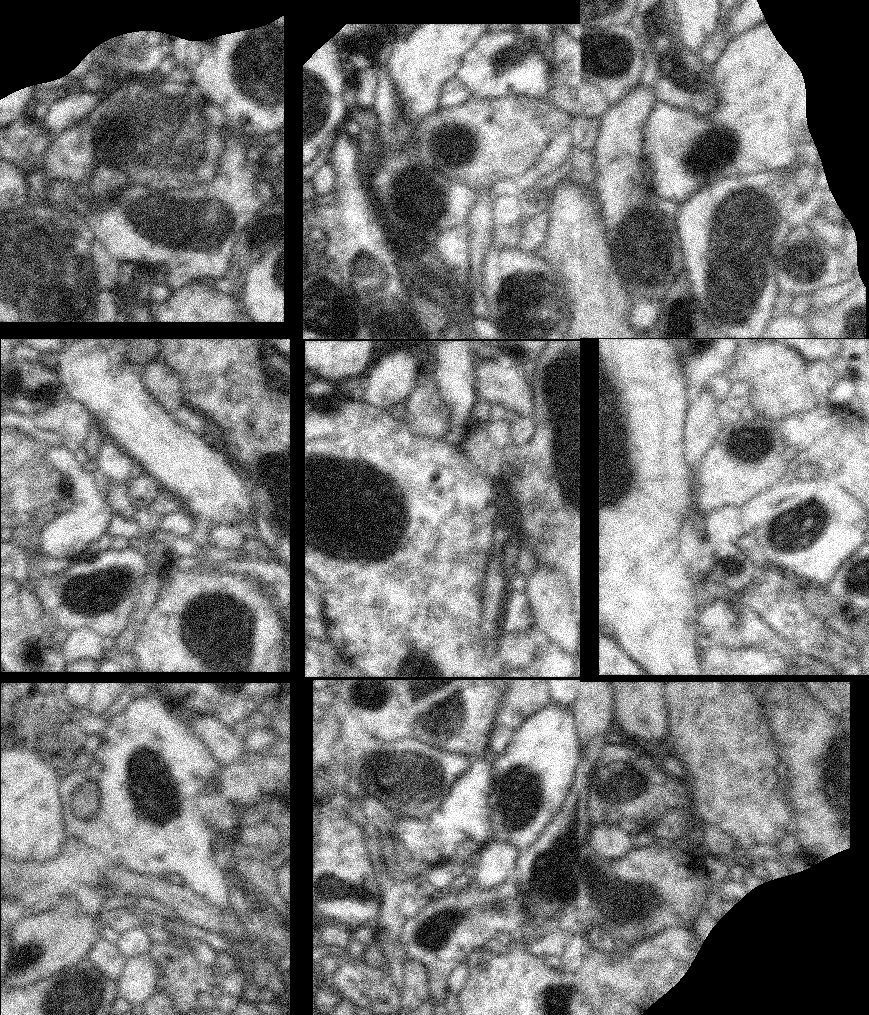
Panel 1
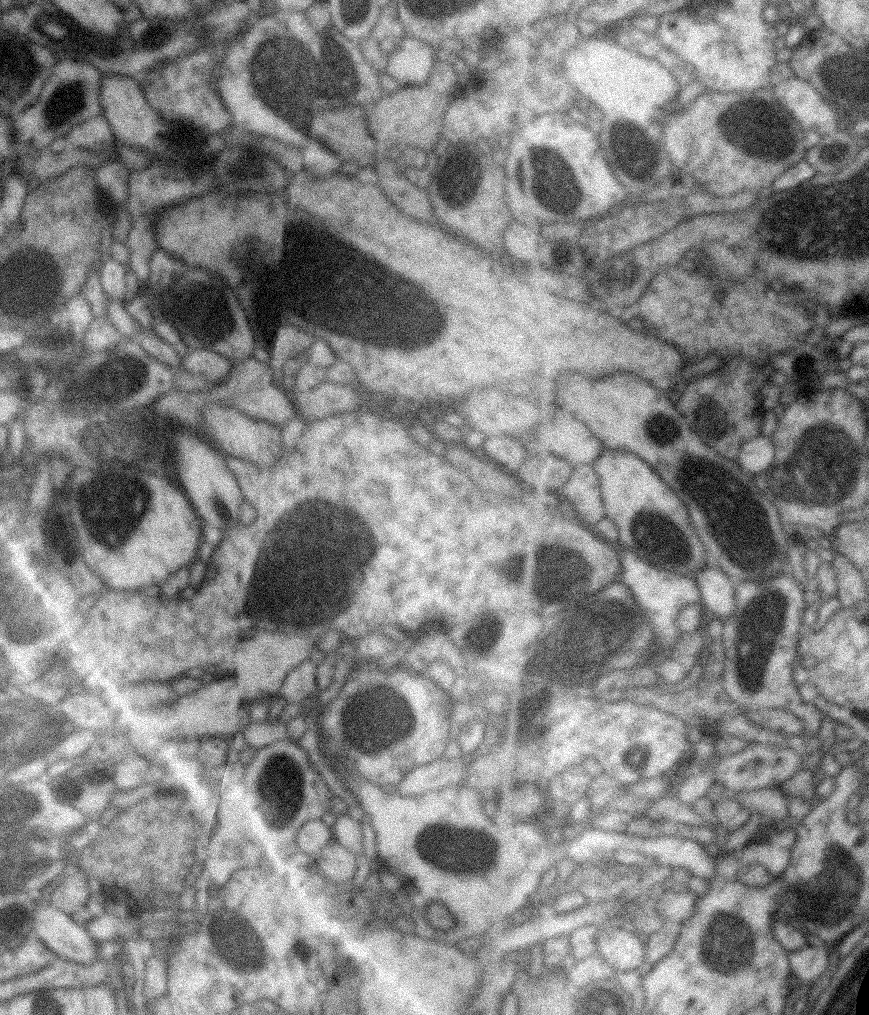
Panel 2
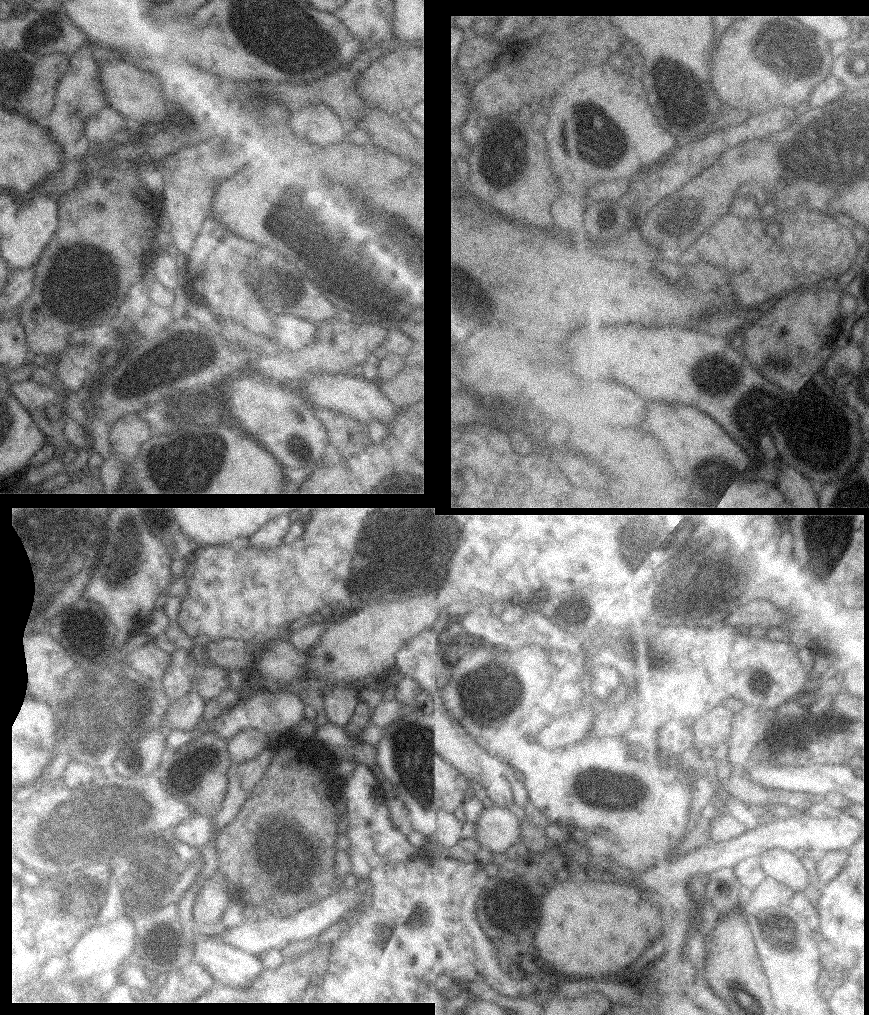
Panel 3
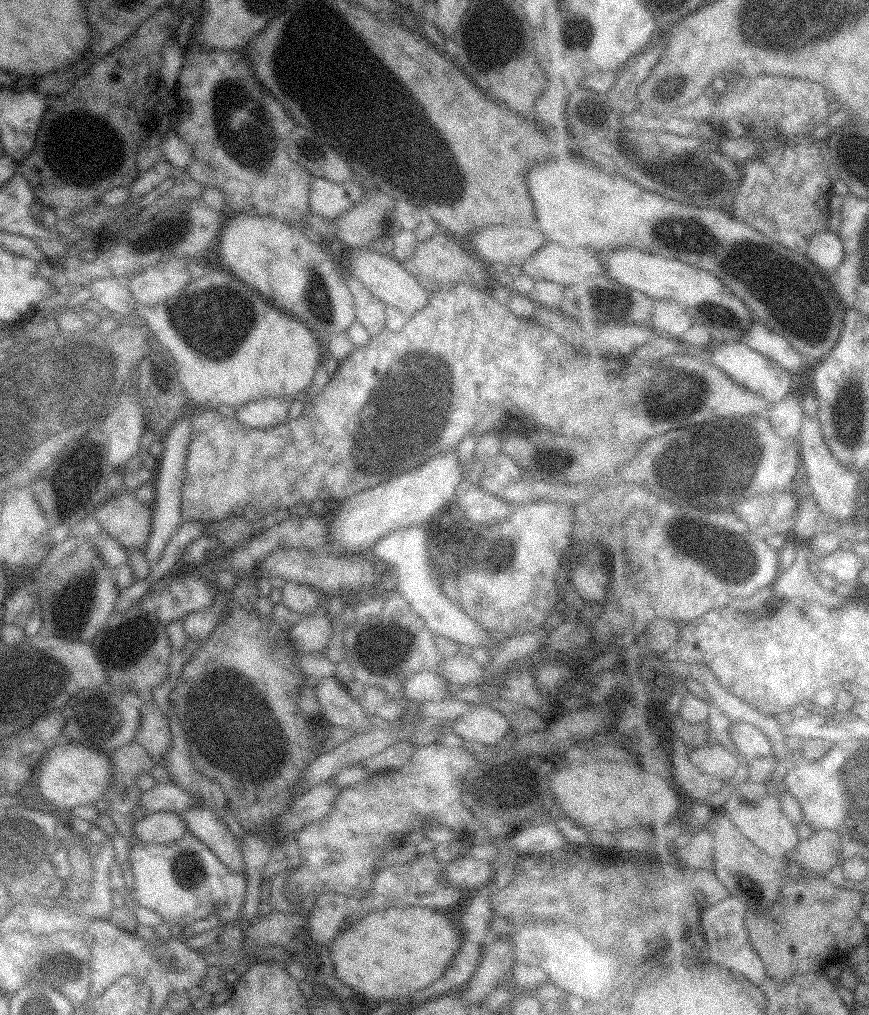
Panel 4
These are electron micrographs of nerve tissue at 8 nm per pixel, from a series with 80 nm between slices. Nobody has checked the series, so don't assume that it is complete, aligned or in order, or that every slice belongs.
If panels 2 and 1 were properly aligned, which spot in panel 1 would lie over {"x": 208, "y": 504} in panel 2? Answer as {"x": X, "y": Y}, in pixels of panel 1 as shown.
{"x": 379, "y": 376}

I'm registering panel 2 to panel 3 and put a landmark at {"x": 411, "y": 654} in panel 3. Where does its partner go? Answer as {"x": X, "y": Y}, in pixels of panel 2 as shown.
{"x": 294, "y": 686}

